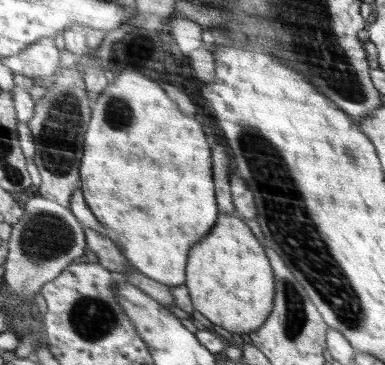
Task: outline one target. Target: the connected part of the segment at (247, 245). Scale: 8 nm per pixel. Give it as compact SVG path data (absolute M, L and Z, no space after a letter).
M219 213L216 230L212 230L196 250L192 250L192 262L187 262L185 285L193 310L231 334L258 331L273 307L275 284L268 257L250 228L234 213Z

